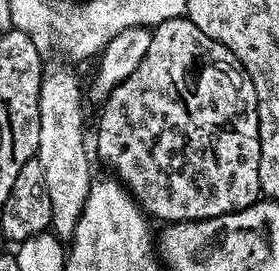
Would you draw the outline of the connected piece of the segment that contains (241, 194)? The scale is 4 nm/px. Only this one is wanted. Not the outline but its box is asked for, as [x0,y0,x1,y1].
[96,16,262,221]

